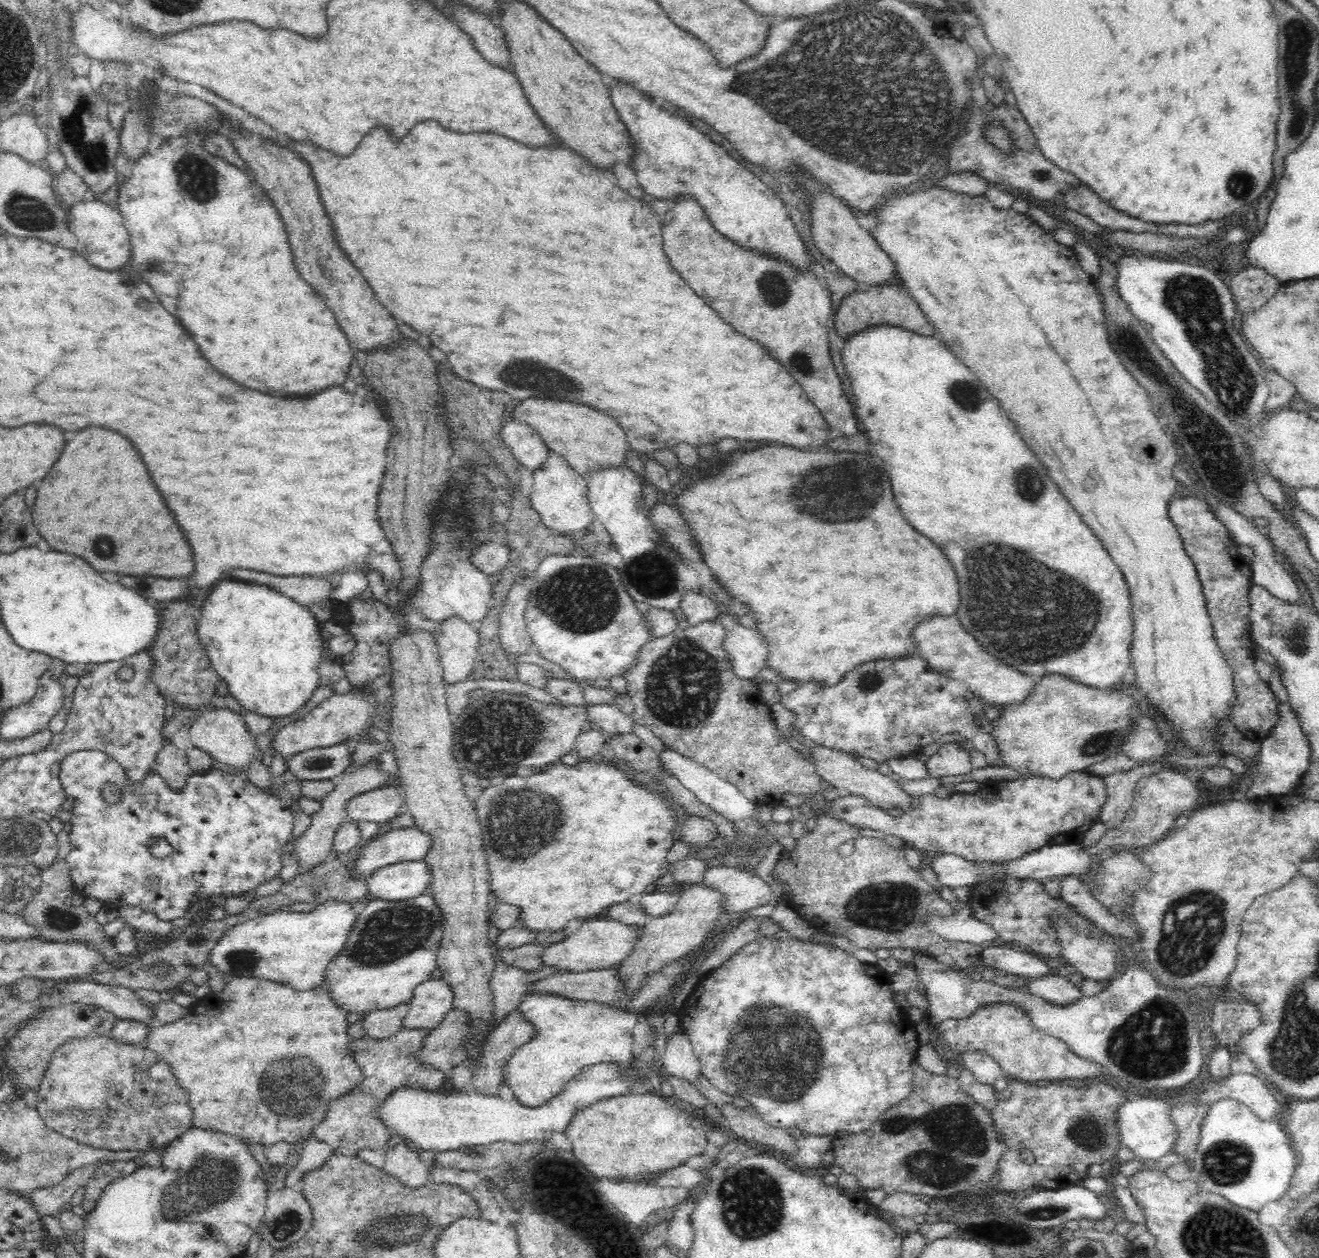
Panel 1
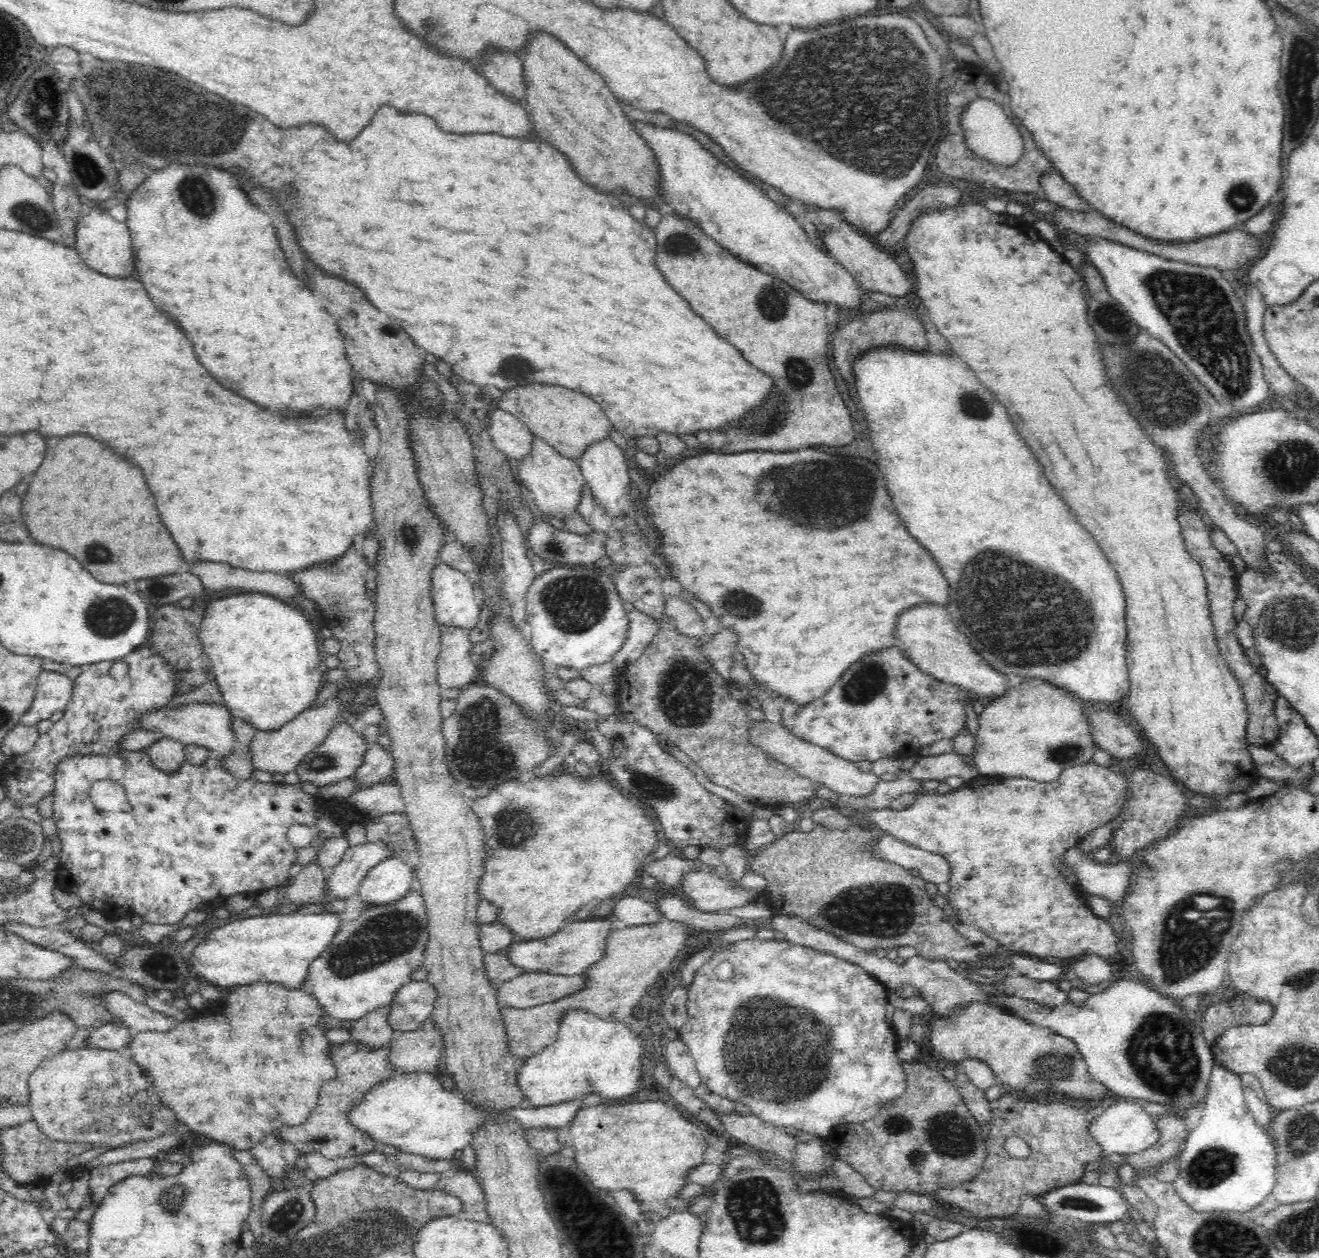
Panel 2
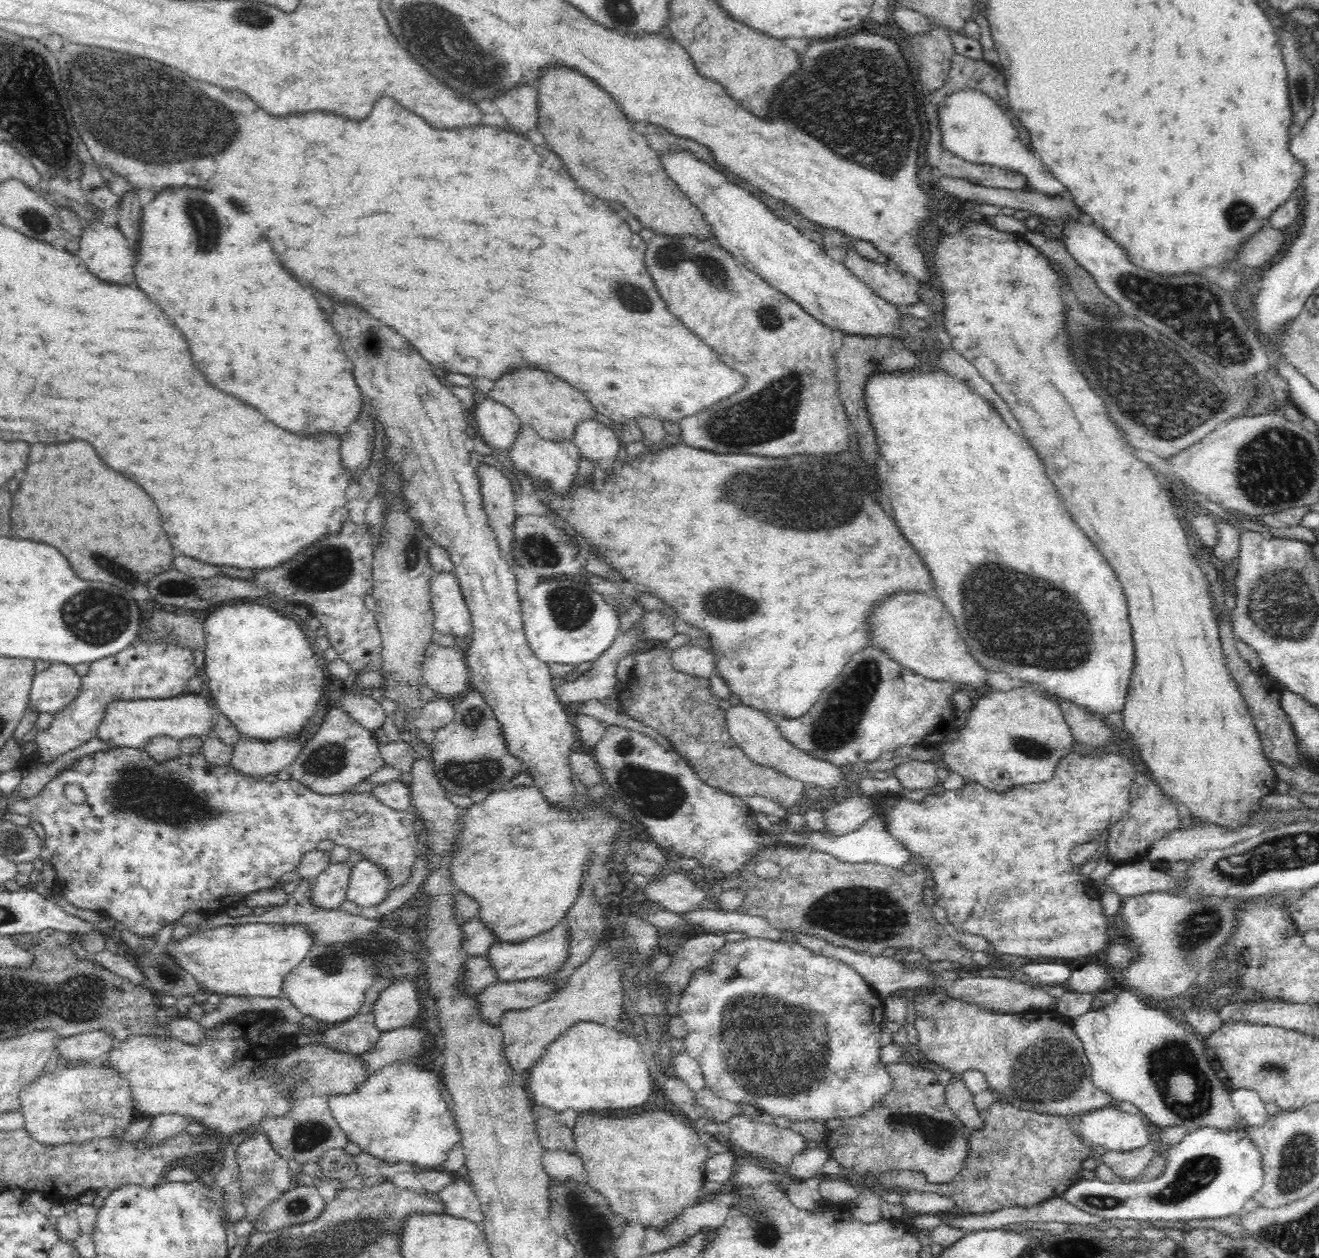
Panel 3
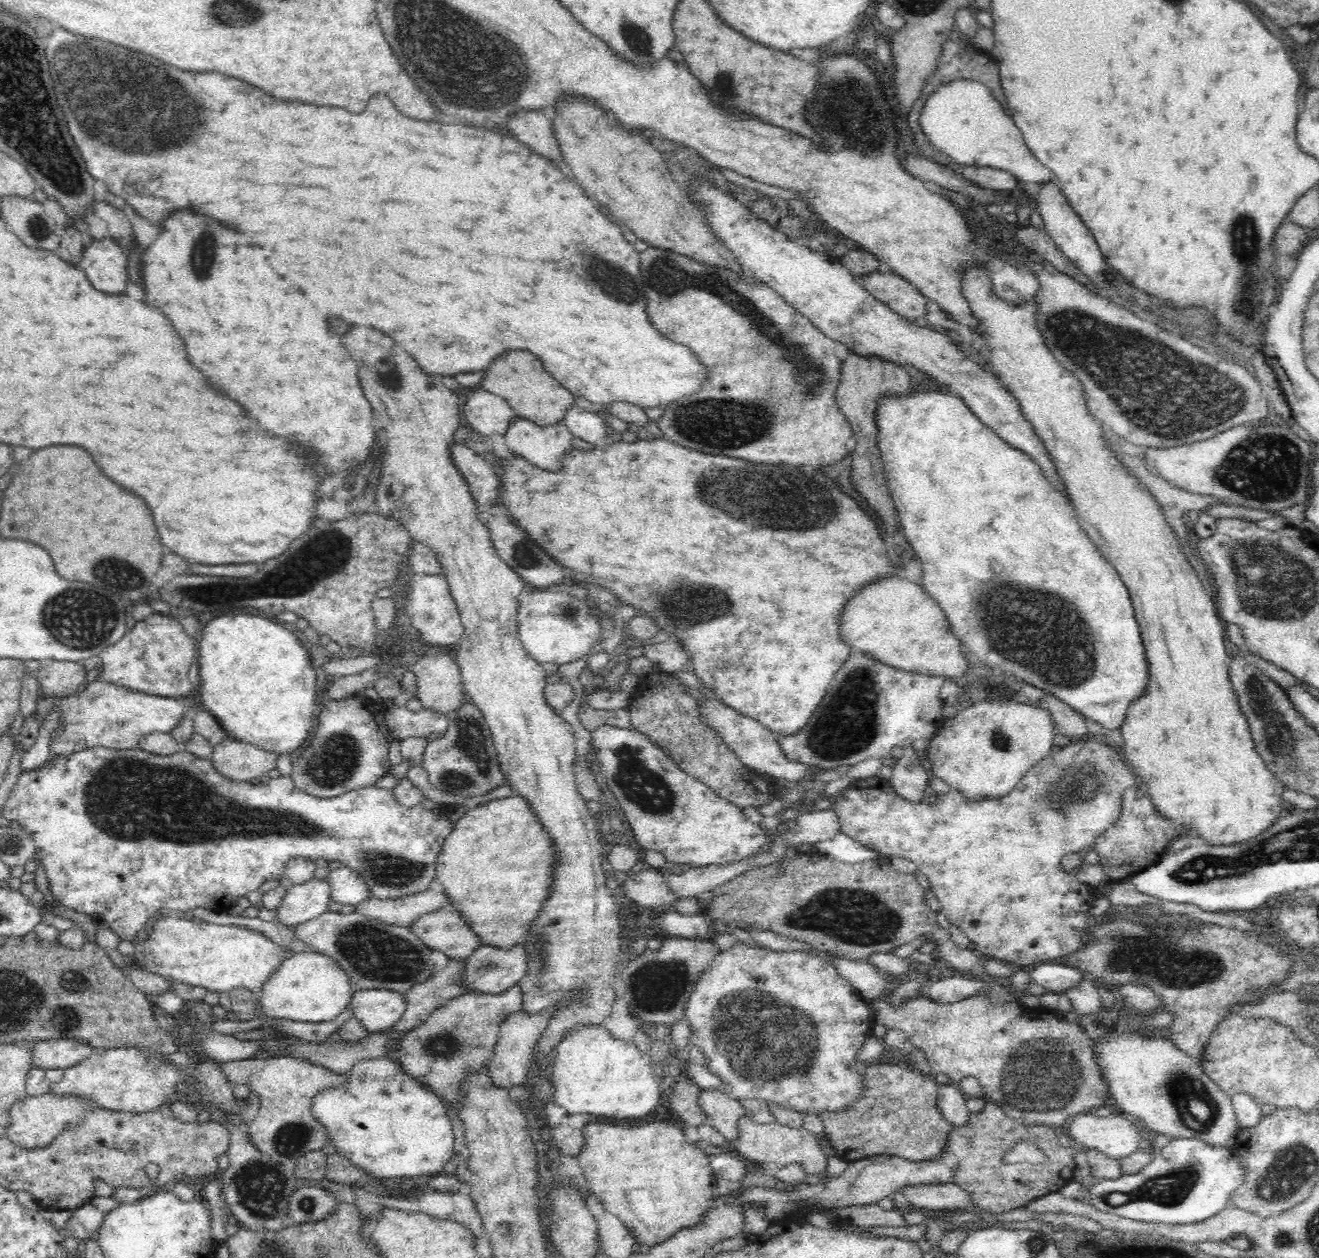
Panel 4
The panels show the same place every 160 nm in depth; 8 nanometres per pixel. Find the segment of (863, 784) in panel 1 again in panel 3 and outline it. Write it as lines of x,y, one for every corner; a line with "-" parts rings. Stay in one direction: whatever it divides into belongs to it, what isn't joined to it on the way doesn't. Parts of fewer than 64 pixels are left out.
742,704
734,705
725,712
730,736
738,743
746,756
756,764
772,767
774,770
805,784
836,788
837,791
849,786
846,783
849,781
844,780
844,777
846,775
848,777
848,773
850,773
847,769
836,766
832,762
814,758
814,755
810,755
792,745
782,735
782,731
780,731
775,719
768,717
764,711

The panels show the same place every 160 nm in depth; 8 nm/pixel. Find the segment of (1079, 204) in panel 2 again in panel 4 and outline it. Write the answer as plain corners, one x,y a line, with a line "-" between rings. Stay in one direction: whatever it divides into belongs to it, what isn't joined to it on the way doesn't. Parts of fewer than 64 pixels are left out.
954,80
942,84
934,94
930,94
920,122
934,148
954,158
957,164
1005,170
1026,184
1042,184
1052,180
1052,172
1028,150
1014,119
1006,116
992,92
980,82

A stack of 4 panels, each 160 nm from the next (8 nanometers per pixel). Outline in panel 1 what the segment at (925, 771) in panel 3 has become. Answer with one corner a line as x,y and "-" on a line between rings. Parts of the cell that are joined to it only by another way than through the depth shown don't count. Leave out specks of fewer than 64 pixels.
958,743
943,744
939,751
925,763
929,776
954,776
968,774
973,768
970,763
969,751

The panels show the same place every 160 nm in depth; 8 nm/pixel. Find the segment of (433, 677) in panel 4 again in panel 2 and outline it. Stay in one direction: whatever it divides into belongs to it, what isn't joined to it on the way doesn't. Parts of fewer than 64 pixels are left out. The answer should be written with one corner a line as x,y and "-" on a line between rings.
448,626
441,633
441,652
436,674
441,688
451,689
472,684
476,664
470,659
472,643
468,629

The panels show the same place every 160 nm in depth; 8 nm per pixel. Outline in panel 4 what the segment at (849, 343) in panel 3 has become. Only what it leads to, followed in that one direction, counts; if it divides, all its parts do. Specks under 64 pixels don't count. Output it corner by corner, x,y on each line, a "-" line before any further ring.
851,350
848,358
841,362
841,368
840,386
836,390
835,400
840,411
850,423
856,440
855,448
851,453
851,458
854,458
851,464
852,482
856,484
856,490
864,496
868,506
880,516
884,530
896,532
899,518
896,518
895,505
892,504
892,497
886,484
877,441
878,428
875,414
884,398
906,398
910,394
911,376
905,367
898,363
882,361
878,357
864,357

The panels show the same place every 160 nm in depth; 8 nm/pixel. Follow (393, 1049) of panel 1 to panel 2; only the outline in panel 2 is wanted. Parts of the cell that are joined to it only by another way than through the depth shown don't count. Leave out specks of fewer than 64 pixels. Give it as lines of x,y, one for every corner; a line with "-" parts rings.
354,1040
341,1045
331,1044
328,1055
336,1066
336,1078
322,1084
316,1108
310,1112
306,1122
298,1126
282,1126
276,1131
278,1138
284,1143
294,1144
301,1156
305,1156
307,1152
320,1151
322,1156
330,1160
374,1151
376,1142
366,1132
354,1126
348,1119
348,1110
356,1108
366,1096
366,1092
370,1092
374,1086
394,1076
396,1072
394,1066
390,1065
388,1052
390,1052
388,1045
374,1049

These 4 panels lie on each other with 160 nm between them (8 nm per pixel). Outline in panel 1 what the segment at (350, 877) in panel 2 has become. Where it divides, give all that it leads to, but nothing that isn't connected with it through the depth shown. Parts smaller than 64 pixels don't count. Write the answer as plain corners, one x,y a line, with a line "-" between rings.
418,825
389,830
386,834
363,844
353,876
368,880
372,873
398,862
424,861
431,850
432,837

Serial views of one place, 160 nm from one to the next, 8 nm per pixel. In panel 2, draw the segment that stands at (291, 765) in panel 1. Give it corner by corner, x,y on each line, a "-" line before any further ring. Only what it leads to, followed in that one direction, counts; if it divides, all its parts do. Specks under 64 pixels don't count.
346,719
336,724
328,738
313,752
307,754
295,768
295,772
301,782
310,782
318,787
329,785
343,778
352,777
362,764
369,743
365,741
362,731
354,730

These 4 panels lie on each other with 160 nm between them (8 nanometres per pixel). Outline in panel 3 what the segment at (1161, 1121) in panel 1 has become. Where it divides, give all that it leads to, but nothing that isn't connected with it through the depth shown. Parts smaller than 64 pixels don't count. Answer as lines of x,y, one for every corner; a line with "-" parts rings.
1105,1106
1088,1113
1084,1113
1076,1119
1077,1132
1085,1143
1091,1146
1103,1146
1108,1151
1128,1152
1142,1148
1150,1144
1153,1138
1148,1132
1148,1122
1142,1114
1131,1114
1112,1106

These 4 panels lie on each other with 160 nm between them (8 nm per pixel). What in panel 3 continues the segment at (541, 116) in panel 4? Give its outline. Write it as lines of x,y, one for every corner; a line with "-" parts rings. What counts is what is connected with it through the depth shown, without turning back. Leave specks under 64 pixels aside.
516,86
508,92
500,92
494,98
494,104
502,110
506,122
512,131
524,134
534,129
538,122
538,106
536,106
536,90
532,86

